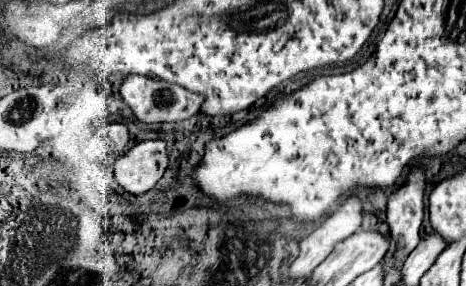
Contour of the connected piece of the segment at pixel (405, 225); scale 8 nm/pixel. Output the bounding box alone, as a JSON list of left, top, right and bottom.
[387,164,427,264]

